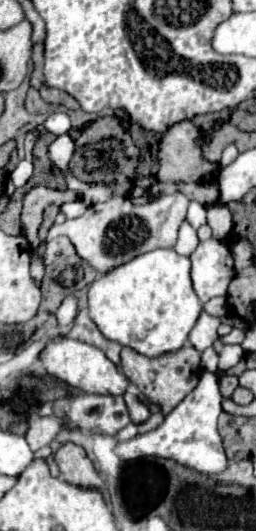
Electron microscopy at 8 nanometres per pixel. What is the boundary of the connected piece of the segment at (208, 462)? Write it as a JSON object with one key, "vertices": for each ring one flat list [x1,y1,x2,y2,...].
{"vertices":[[202,372,198,386,170,412,164,422,144,434,136,434,128,442,118,442,114,452,122,462,136,458,170,458,186,468,204,472,208,476,222,472,228,466,216,420,222,412,222,396,218,392,218,378,212,372]]}

